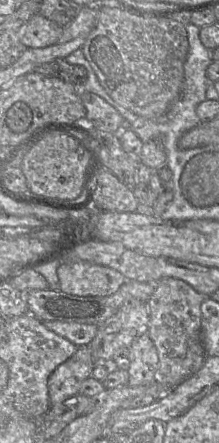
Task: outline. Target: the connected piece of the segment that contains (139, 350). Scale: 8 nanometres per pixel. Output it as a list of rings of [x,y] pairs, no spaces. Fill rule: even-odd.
[[[148,333],[137,337],[129,347],[129,386],[141,386],[156,381],[159,357]]]

